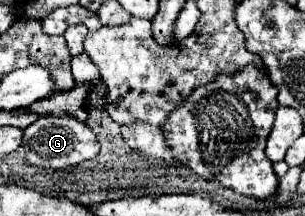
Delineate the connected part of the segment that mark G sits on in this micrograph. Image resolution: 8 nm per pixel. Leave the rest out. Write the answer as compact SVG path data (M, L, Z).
M43 115L23 131L23 151L29 165L45 169L67 169L75 167L85 159L93 159L99 153L95 133L79 119L71 115Z

